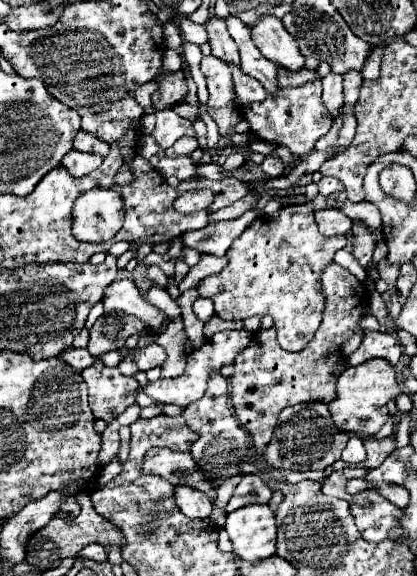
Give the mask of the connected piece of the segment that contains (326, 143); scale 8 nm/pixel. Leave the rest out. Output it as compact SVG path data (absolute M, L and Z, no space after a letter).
M341 115L335 119L335 123L333 123L333 127L331 127L331 131L325 135L325 137L321 137L319 141L317 141L317 145L315 145L315 149L319 149L319 151L325 151L325 149L329 149L329 147L333 147L333 143L335 143L335 139L339 137L339 129L341 129L341 125L343 125L343 119L341 119Z

